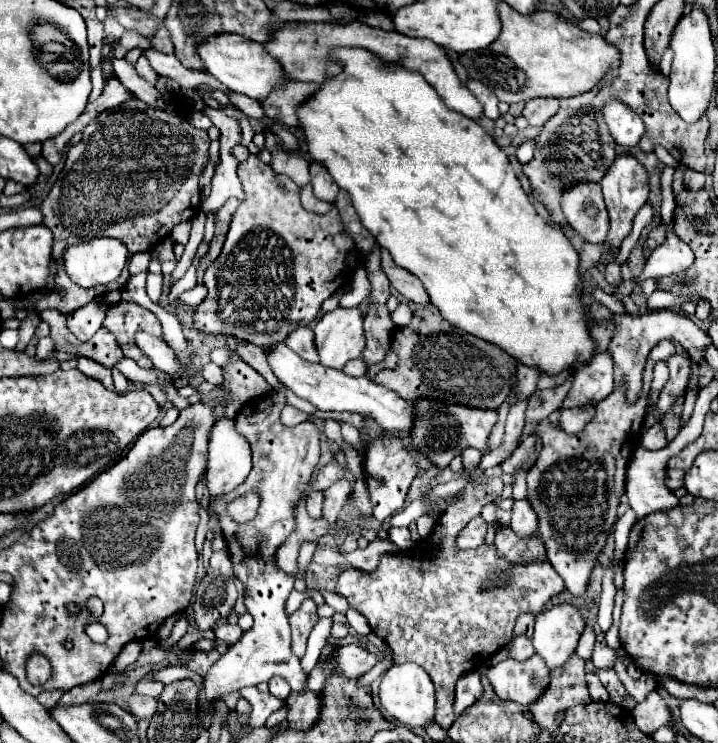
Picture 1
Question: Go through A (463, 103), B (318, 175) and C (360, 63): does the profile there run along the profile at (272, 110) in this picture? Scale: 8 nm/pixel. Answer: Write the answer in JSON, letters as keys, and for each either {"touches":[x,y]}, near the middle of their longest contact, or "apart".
{"A":{"touches":[306,81]},"B":"apart","C":{"touches":[303,102]}}

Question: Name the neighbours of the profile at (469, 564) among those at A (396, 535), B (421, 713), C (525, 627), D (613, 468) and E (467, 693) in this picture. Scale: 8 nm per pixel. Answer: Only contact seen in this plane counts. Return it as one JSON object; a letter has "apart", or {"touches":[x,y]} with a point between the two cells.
{"A":{"touches":[407,550]},"B":{"touches":[429,677]},"C":{"touches":[518,617]},"D":{"touches":[556,571]},"E":{"touches":[454,691]}}

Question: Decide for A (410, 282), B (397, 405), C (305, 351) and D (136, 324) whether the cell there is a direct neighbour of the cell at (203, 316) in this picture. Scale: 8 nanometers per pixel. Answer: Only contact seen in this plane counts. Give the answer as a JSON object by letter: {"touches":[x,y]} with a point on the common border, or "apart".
{"A":"apart","B":{"touches":[273,344]},"C":{"touches":[296,329]},"D":"apart"}

